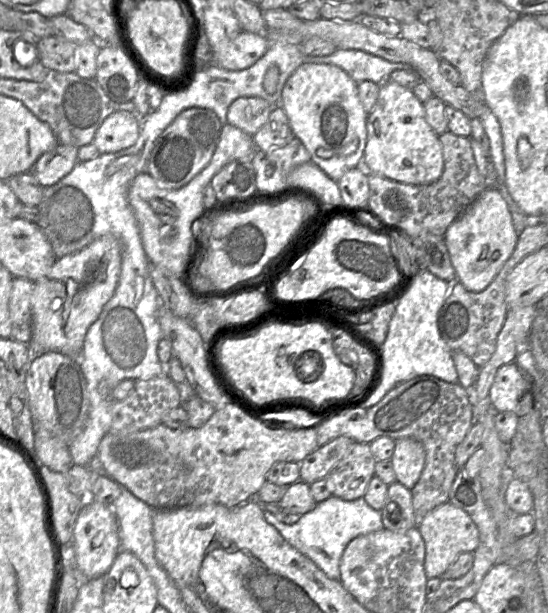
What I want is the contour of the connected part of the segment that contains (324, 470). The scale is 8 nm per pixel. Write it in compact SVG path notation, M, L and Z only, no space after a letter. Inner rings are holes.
M339 436L317 447L300 462L300 480L311 484L326 478L330 470L343 459L356 442L347 436Z

